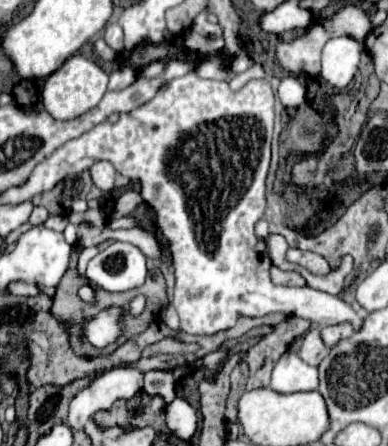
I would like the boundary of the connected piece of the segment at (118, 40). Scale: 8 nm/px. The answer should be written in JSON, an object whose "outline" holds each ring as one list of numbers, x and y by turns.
{"outline":[[106,23,104,41,106,41,114,51,122,51,122,49,124,49,124,43,122,43,122,27,120,27,118,23]]}

